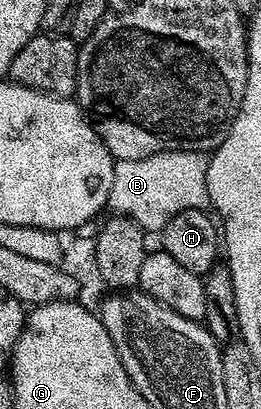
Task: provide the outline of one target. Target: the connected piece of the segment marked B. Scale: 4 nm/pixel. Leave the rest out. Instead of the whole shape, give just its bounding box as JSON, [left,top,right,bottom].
[108,150,209,232]

